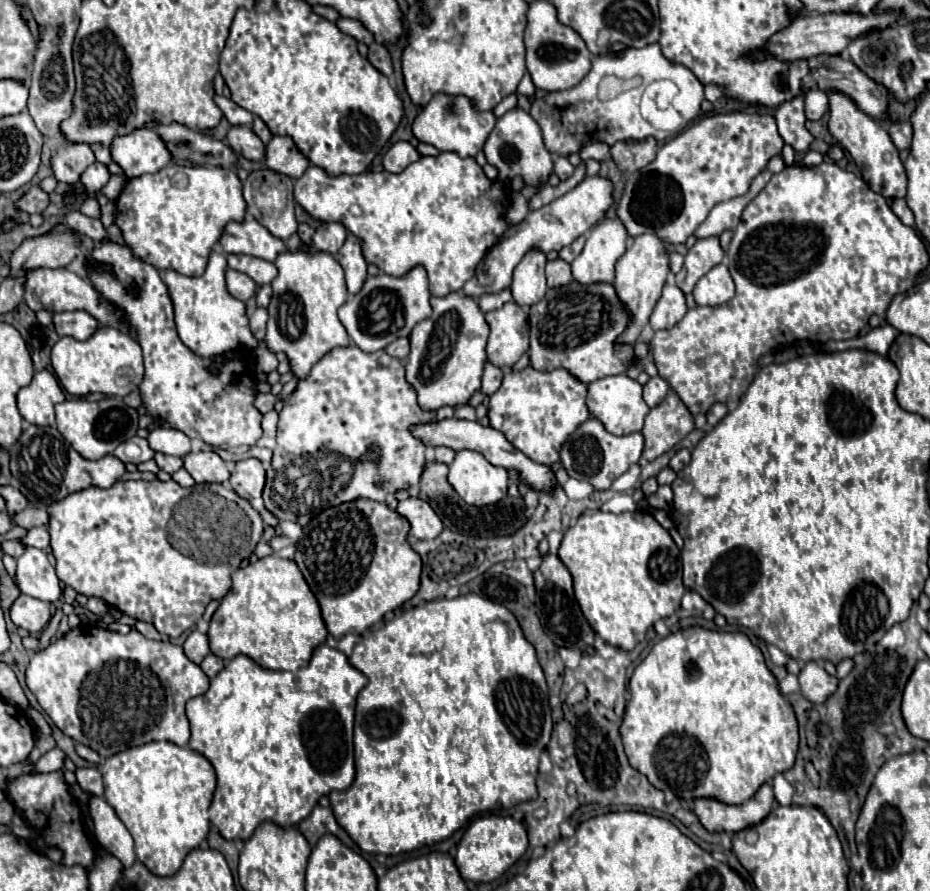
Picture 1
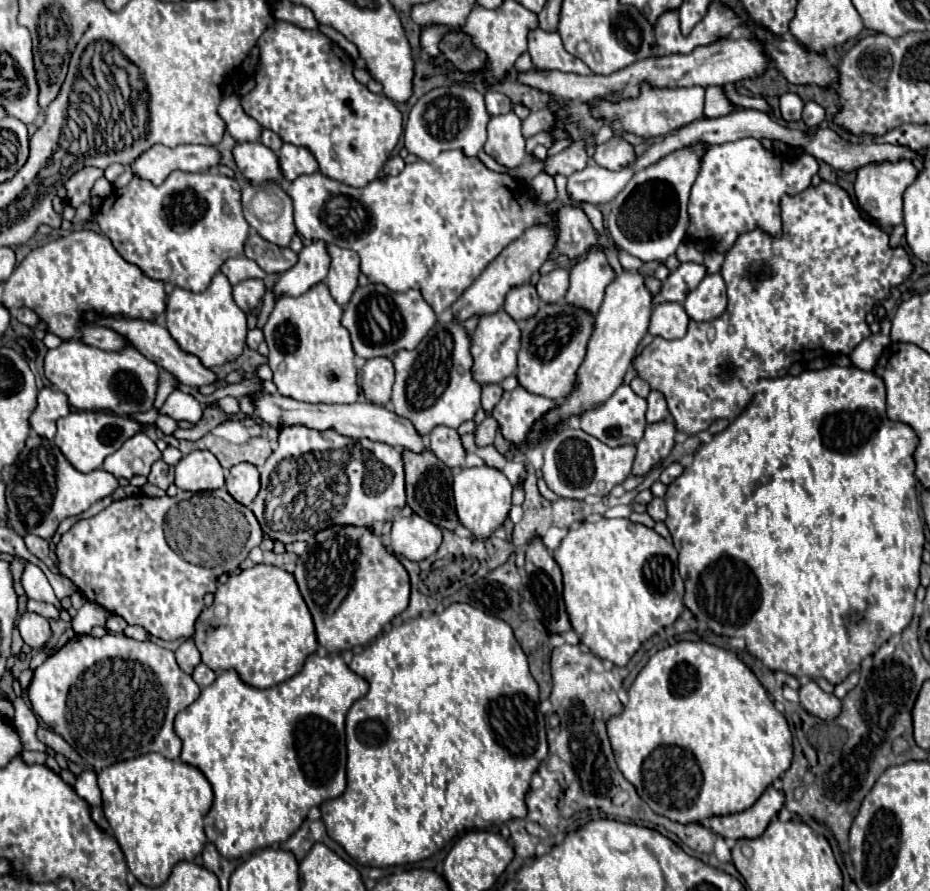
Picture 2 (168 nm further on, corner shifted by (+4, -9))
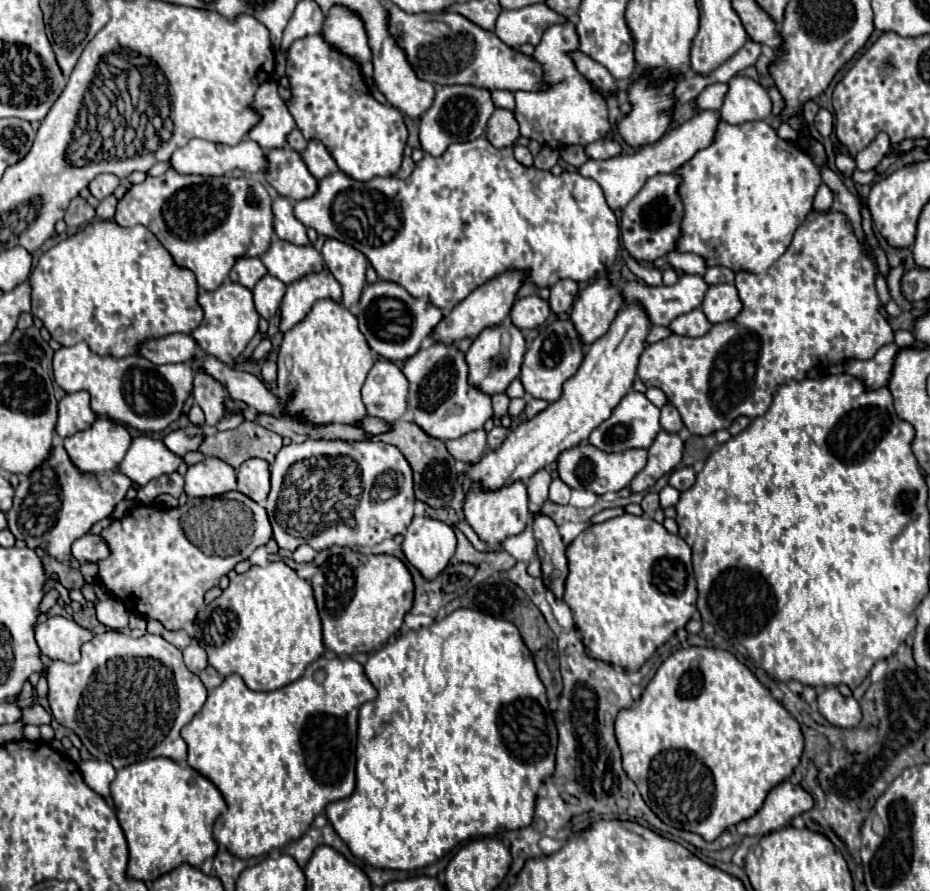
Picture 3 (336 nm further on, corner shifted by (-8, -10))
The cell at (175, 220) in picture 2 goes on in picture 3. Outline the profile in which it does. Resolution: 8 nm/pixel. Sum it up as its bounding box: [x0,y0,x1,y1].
[115,170,273,290]

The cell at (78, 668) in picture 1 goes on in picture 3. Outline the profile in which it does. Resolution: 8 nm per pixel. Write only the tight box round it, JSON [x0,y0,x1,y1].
[47,632,207,768]

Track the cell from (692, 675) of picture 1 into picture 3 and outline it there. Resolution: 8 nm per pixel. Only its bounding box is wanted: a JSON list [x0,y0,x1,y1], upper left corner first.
[615,646,804,842]

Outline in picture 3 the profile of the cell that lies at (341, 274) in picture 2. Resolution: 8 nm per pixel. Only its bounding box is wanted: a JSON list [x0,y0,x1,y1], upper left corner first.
[321,240,367,308]

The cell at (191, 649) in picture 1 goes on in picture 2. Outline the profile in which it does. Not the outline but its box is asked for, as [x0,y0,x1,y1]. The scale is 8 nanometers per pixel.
[175,639,201,673]

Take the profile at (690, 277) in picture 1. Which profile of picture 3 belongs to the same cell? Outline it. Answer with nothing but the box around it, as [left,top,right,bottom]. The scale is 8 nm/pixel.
[623,274,707,326]

